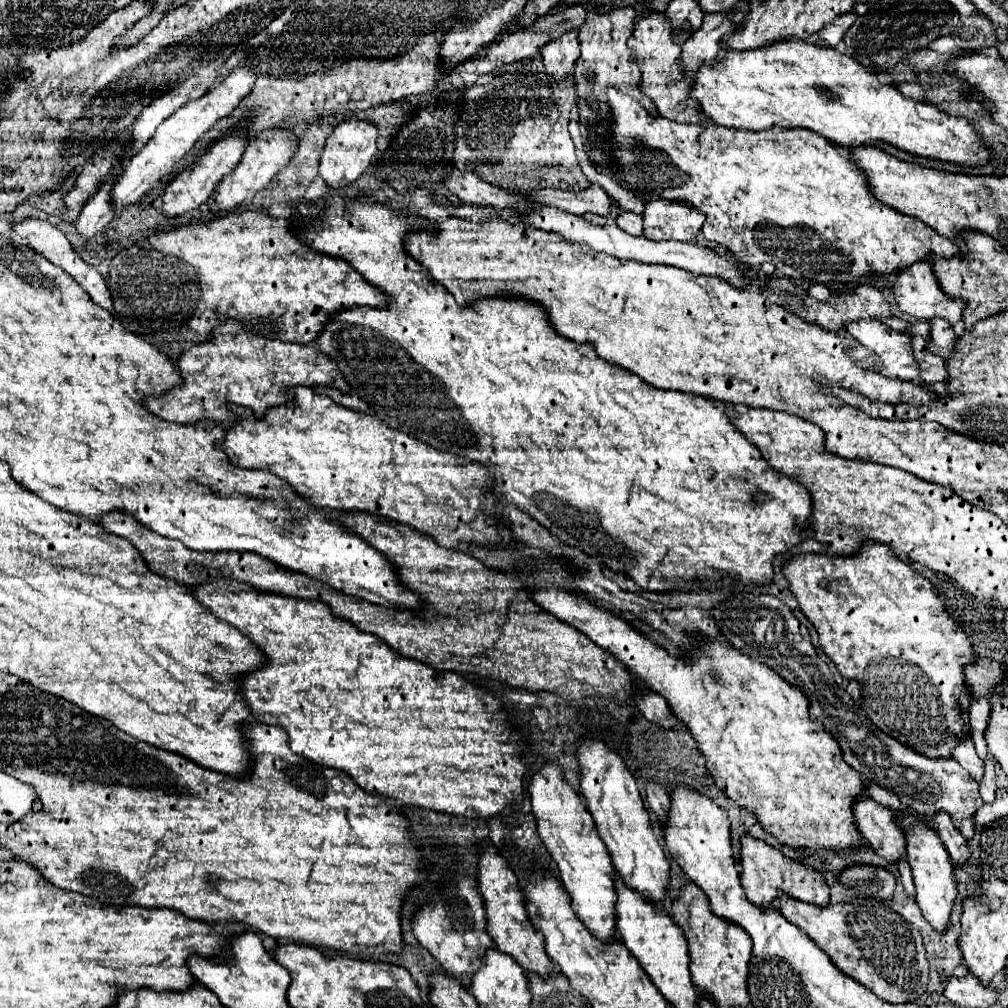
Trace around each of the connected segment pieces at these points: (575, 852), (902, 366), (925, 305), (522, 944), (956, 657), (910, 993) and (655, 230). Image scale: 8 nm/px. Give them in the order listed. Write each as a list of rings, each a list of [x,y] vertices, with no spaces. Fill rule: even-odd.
[[[545,765],[545,769],[531,777],[529,795],[533,815],[537,819],[539,837],[559,867],[559,877],[571,897],[571,907],[575,915],[599,941],[611,941],[615,937],[617,923],[617,891],[613,881],[613,865],[607,847],[597,835],[591,813],[583,805],[581,797],[567,785],[557,765]]]
[[[875,319],[849,321],[849,323],[845,323],[845,331],[857,341],[857,347],[847,351],[857,367],[865,370],[875,368],[875,371],[881,375],[891,377],[891,379],[897,377],[901,381],[915,381],[919,377],[919,367],[917,367],[917,361],[911,351],[911,337],[897,333]]]
[[[921,261],[919,265],[911,265],[907,269],[903,269],[903,273],[897,275],[897,283],[893,285],[893,295],[895,301],[899,305],[899,309],[907,315],[913,315],[917,319],[931,319],[931,317],[943,317],[949,321],[949,325],[955,325],[957,321],[961,321],[961,313],[967,307],[967,303],[963,299],[955,299],[955,297],[947,297],[941,291],[939,281],[935,279],[935,273],[931,269],[929,263]]]
[[[485,845],[479,855],[479,889],[485,901],[487,929],[497,949],[501,953],[511,955],[523,967],[525,973],[537,973],[541,977],[549,977],[549,973],[553,971],[553,961],[545,953],[543,935],[531,925],[523,903],[525,901],[523,893],[517,885],[517,877],[509,869],[507,861],[501,855],[497,855],[497,849],[493,845]]]
[[[863,543],[863,549],[851,557],[797,555],[783,565],[783,573],[801,611],[817,629],[823,653],[835,663],[841,677],[859,683],[861,707],[871,723],[925,757],[951,757],[953,749],[971,733],[971,691],[965,685],[963,669],[975,661],[975,653],[971,639],[947,615],[929,579],[913,571],[883,543]]]
[[[783,897],[777,909],[789,923],[805,931],[809,939],[831,957],[837,969],[867,987],[883,1001],[909,1003],[917,1001],[927,991],[929,963],[923,949],[923,937],[917,927],[907,923],[889,907],[881,907],[877,901],[817,907]]]
[[[649,201],[643,211],[643,237],[651,241],[675,239],[691,241],[699,233],[705,217],[679,201]]]

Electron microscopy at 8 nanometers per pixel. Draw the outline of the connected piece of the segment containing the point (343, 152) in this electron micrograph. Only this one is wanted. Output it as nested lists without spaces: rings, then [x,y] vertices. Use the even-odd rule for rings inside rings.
[[[341,121],[331,137],[325,143],[325,149],[319,159],[319,175],[331,189],[341,189],[361,177],[361,173],[371,165],[373,157],[379,153],[377,149],[377,127],[367,121]]]

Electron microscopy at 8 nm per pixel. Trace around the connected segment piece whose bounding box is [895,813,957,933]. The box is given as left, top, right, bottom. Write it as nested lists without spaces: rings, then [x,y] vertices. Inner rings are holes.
[[[899,813],[899,815],[895,815],[895,819],[899,823],[903,823],[905,833],[907,833],[907,861],[911,865],[915,887],[917,887],[915,901],[917,901],[923,917],[935,927],[935,931],[945,933],[949,929],[949,915],[951,915],[951,909],[953,909],[953,903],[957,897],[955,869],[951,865],[949,853],[943,847],[937,833],[933,829],[925,827],[923,823],[915,821],[915,817],[911,817],[907,813]]]

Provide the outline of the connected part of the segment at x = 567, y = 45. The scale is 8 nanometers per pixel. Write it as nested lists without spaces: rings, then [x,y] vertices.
[[[569,31],[553,43],[549,43],[547,47],[543,47],[541,57],[547,75],[551,75],[557,83],[563,83],[569,77],[575,61],[579,59],[577,31]]]

